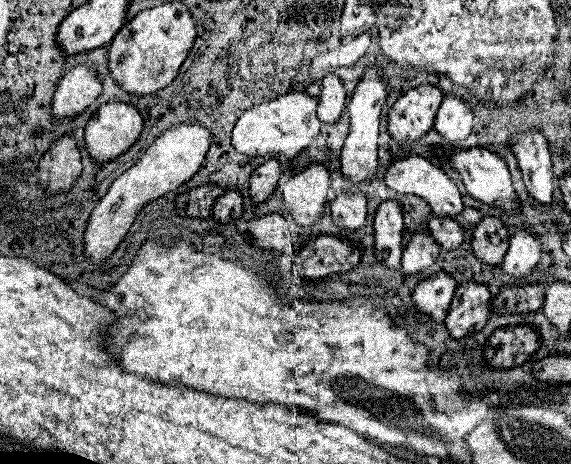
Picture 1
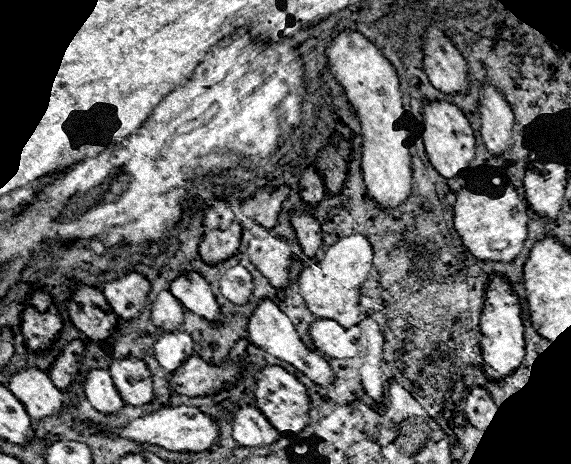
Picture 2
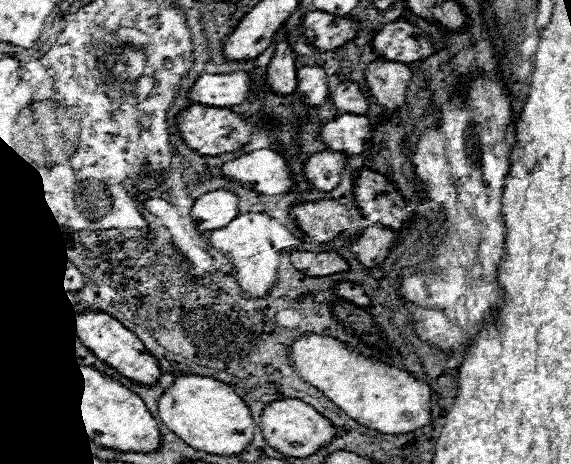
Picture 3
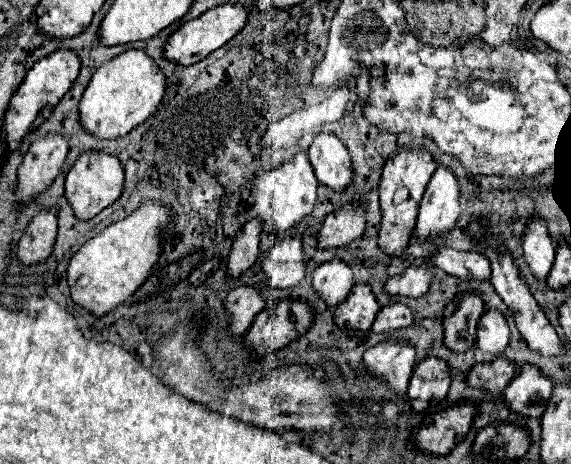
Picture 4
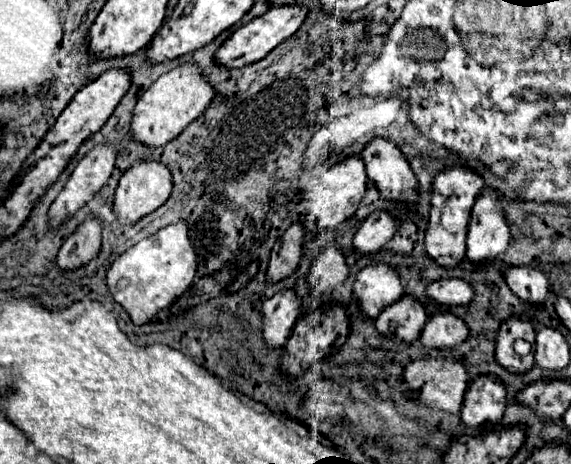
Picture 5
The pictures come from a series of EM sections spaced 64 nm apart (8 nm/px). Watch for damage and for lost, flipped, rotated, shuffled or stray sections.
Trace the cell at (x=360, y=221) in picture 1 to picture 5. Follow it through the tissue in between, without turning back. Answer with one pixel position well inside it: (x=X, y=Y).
(x=378, y=285)

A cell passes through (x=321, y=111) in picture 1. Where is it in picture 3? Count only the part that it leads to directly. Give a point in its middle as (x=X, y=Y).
(x=217, y=207)

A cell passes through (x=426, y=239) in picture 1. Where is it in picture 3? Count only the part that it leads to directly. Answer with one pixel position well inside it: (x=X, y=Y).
(x=347, y=97)

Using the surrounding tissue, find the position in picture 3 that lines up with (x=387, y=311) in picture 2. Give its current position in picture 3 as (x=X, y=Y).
(x=189, y=273)

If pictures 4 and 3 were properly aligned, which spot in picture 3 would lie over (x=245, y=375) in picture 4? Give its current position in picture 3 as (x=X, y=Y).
(x=453, y=223)

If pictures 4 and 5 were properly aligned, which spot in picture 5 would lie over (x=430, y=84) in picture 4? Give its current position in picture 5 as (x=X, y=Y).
(x=484, y=97)

